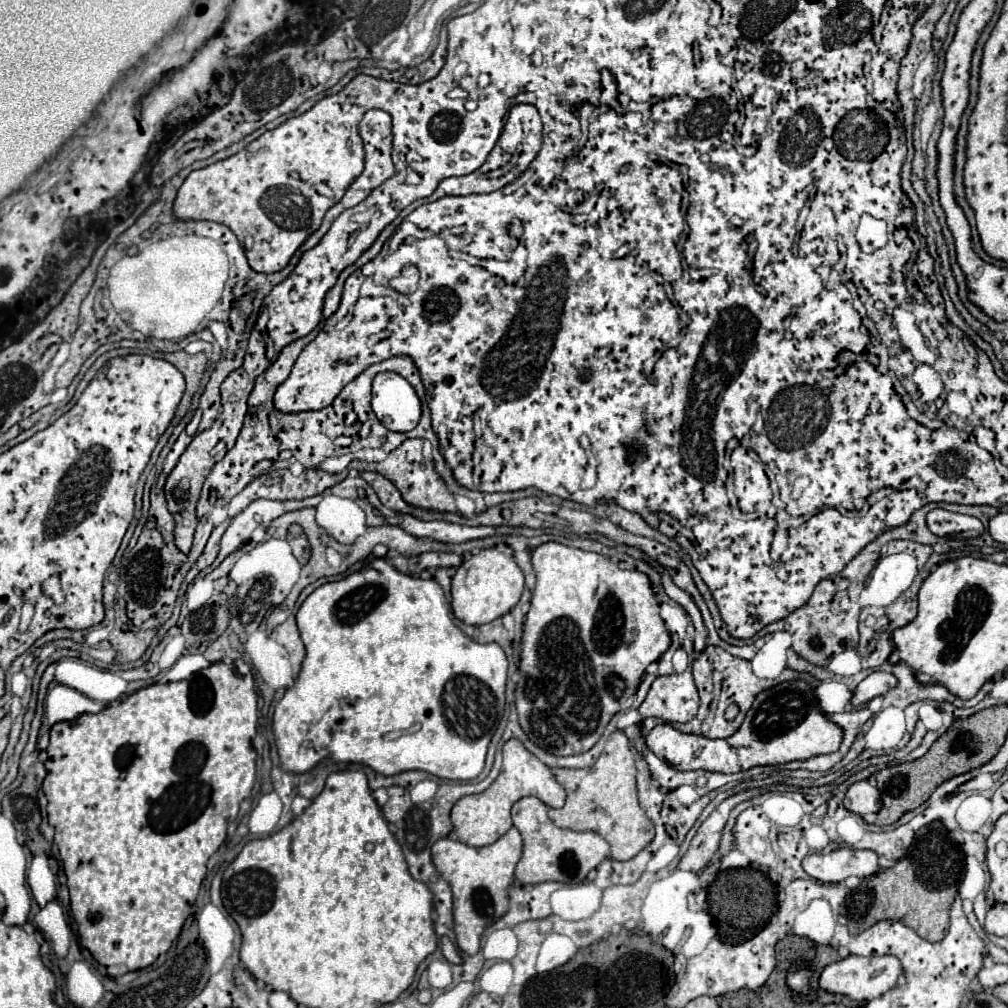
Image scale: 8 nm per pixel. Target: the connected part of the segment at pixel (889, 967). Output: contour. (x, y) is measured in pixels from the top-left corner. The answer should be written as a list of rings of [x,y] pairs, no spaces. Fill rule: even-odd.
[[[850,954],[848,958],[834,962],[834,964],[824,968],[824,972],[820,974],[820,988],[834,992],[834,994],[844,994],[844,996],[858,1000],[858,1002],[864,1002],[864,1000],[880,998],[884,992],[894,988],[900,976],[902,976],[902,964],[896,956],[886,954],[886,956],[864,958],[864,956],[852,956]]]

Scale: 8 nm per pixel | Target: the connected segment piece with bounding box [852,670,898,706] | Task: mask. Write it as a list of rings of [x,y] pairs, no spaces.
[[[872,672],[868,678],[864,678],[856,690],[854,690],[854,698],[852,698],[852,704],[854,706],[860,706],[860,704],[866,704],[870,702],[874,696],[884,696],[888,690],[896,688],[898,686],[898,678],[894,674],[888,674],[888,672]]]

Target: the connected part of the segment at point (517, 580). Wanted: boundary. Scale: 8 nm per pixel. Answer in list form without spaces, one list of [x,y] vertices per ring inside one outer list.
[[[498,544],[480,550],[476,556],[464,560],[452,576],[452,612],[464,624],[488,624],[506,612],[510,612],[524,590],[524,574],[518,568],[513,550],[506,544]]]

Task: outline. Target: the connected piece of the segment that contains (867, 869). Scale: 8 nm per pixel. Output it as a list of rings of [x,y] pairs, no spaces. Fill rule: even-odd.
[[[838,848],[828,854],[808,854],[802,860],[802,868],[808,876],[820,882],[842,882],[848,876],[866,878],[880,872],[878,856],[872,850]]]

